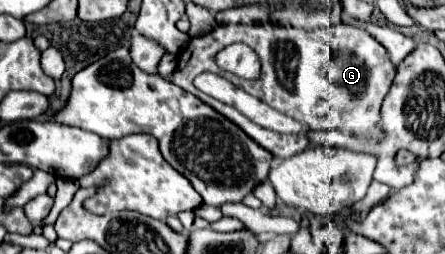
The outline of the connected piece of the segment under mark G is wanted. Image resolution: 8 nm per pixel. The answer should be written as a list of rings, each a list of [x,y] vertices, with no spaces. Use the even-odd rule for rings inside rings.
[[[269,21],[261,25],[219,25],[201,37],[193,37],[179,55],[177,69],[173,73],[173,83],[197,95],[203,103],[213,107],[217,113],[221,113],[223,117],[229,117],[229,121],[235,121],[235,125],[239,125],[241,131],[245,131],[257,145],[269,151],[275,159],[289,159],[301,153],[307,147],[307,137],[281,135],[271,129],[263,129],[251,119],[247,119],[243,113],[239,113],[235,107],[229,107],[201,93],[193,85],[193,79],[207,71],[229,79],[231,83],[235,83],[249,95],[261,99],[275,111],[293,117],[301,125],[309,127],[311,131],[337,129],[347,135],[369,137],[369,139],[381,137],[381,103],[385,95],[389,93],[389,85],[395,77],[395,67],[391,65],[387,51],[371,35],[357,31],[349,25],[329,25],[329,27],[305,31],[305,29],[293,29],[293,27],[285,27],[285,25],[277,25]],[[291,39],[317,39],[315,47],[311,47],[311,53],[303,53],[303,59],[297,61],[297,65],[291,63]],[[237,41],[249,45],[259,55],[261,75],[255,81],[241,79],[215,65],[217,51]],[[313,51],[315,51],[315,61],[313,61]],[[317,99],[327,99],[331,105],[331,111],[325,117],[313,115],[313,105]]]

